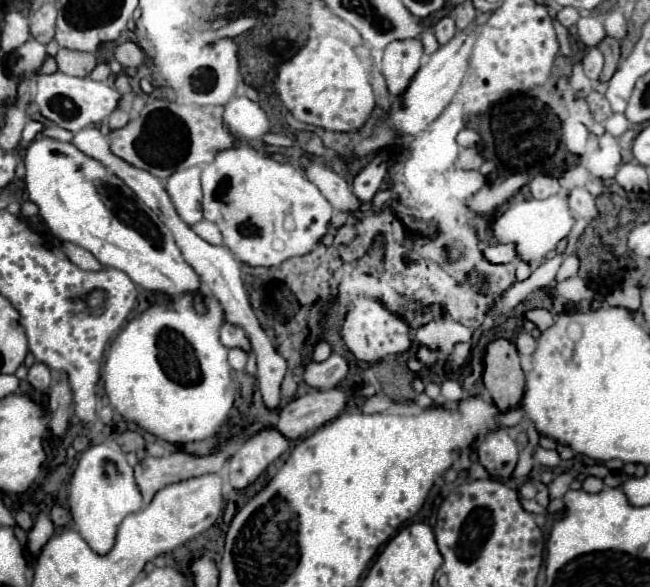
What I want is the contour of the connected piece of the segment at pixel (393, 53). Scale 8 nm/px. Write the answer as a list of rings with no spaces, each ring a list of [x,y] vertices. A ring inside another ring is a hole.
[[[420,39],[392,41],[384,49],[382,75],[386,79],[386,85],[392,97],[406,93],[414,73],[422,65],[422,55],[424,55],[424,49],[422,49]]]

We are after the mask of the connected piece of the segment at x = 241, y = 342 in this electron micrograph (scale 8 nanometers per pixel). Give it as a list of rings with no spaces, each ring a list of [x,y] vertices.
[[[224,323],[222,325],[222,331],[220,331],[220,341],[226,349],[232,349],[232,347],[242,347],[244,351],[250,349],[250,343],[248,343],[248,337],[244,333],[242,327],[236,327],[232,323]]]

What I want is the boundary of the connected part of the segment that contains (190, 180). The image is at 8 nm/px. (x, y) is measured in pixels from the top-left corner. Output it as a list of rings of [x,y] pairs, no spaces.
[[[190,167],[184,171],[176,171],[166,181],[166,191],[178,209],[178,215],[188,225],[196,225],[202,221],[202,191],[200,191],[200,167]]]

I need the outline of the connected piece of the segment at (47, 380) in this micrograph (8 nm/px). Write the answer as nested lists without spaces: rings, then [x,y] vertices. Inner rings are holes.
[[[34,363],[34,365],[30,367],[30,371],[28,371],[28,383],[30,383],[38,393],[46,395],[48,389],[50,389],[48,385],[52,385],[52,381],[54,381],[54,375],[50,373],[50,369],[48,369],[46,365]]]

